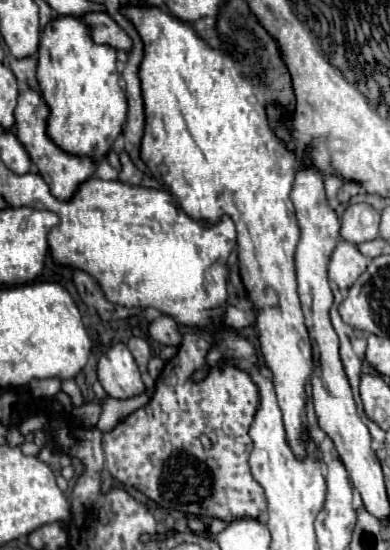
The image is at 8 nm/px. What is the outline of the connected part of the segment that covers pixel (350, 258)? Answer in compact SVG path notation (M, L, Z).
M347 241L339 243L329 261L329 281L337 283L341 293L345 295L347 289L357 281L357 277L367 269L369 259L359 253L359 249Z

